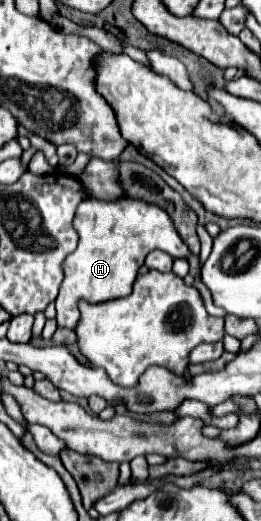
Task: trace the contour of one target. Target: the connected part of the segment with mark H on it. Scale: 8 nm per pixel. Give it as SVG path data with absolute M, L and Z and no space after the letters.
M91 198L79 204L73 224L79 232L79 246L67 258L65 280L55 300L57 326L61 328L75 330L79 322L79 300L99 304L129 296L133 292L133 282L145 262L145 256L153 250L163 250L173 258L187 258L191 264L191 276L199 280L199 258L191 256L183 240L175 236L175 228L171 228L171 218L167 216L167 212L155 208L153 204L143 204L141 200L133 198L123 198L117 202Z

